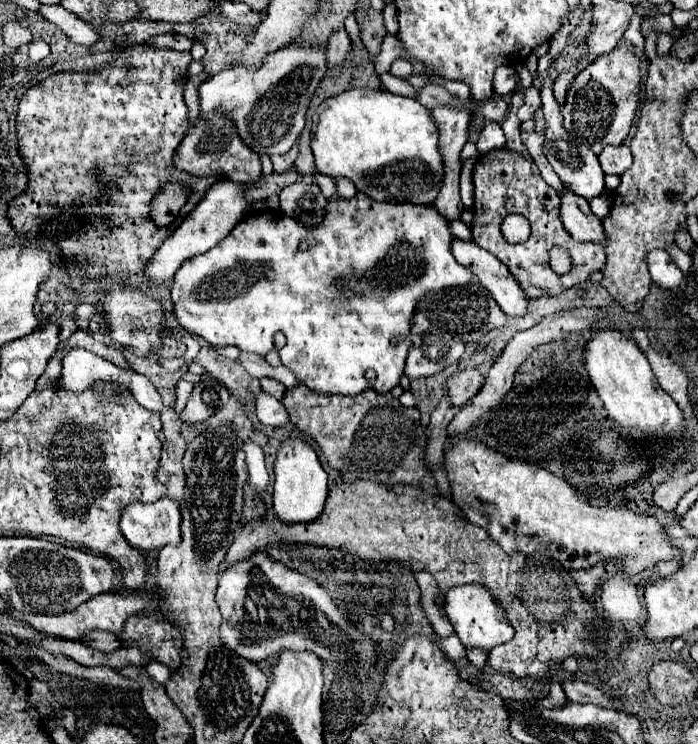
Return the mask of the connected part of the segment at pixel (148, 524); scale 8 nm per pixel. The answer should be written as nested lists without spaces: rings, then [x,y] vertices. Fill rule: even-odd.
[[[160,498],[154,504],[130,504],[122,512],[120,528],[126,540],[144,550],[160,550],[182,540],[180,502]]]

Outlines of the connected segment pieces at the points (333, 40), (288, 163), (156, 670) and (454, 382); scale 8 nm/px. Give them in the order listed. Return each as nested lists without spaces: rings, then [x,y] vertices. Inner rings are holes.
[[[338,28],[338,36],[336,36],[336,34],[330,36],[330,40],[328,40],[328,48],[326,48],[328,68],[336,68],[336,66],[340,66],[340,62],[348,56],[350,46],[352,46],[352,42],[350,42],[346,30],[344,30],[344,28]]]
[[[294,144],[294,148],[290,152],[286,152],[284,156],[270,156],[272,166],[274,166],[274,174],[284,174],[286,170],[290,170],[296,156],[298,156],[298,144]]]
[[[148,662],[148,664],[146,664],[146,672],[148,672],[156,682],[160,682],[160,684],[168,682],[168,680],[176,673],[175,670],[172,670],[159,662]]]
[[[462,370],[462,372],[454,372],[448,380],[446,380],[446,392],[450,398],[452,406],[464,406],[472,396],[478,394],[480,384],[484,384],[484,376],[476,370]]]

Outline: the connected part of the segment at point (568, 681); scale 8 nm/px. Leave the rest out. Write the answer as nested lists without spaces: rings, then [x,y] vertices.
[[[564,678],[562,690],[568,696],[568,700],[572,700],[572,702],[578,702],[578,704],[592,702],[592,704],[598,704],[604,708],[612,708],[612,700],[602,690],[586,684],[586,682],[580,682],[576,678]]]

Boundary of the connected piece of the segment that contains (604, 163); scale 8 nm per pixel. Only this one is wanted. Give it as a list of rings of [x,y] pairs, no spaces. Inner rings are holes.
[[[626,144],[620,146],[606,146],[600,152],[600,166],[604,174],[624,174],[632,166],[632,154]]]

